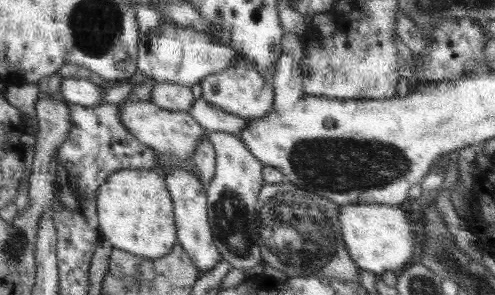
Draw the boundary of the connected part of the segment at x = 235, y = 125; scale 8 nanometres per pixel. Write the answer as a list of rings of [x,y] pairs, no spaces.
[[[202,98],[194,100],[187,112],[208,134],[212,134],[214,131],[240,134],[249,120],[249,118],[240,117],[213,106]]]

